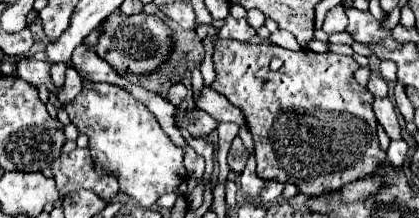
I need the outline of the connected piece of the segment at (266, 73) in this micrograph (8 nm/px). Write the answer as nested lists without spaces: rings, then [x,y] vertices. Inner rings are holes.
[[[216,41],[214,45],[214,69],[216,69],[216,79],[210,85],[214,91],[218,91],[220,95],[224,95],[234,107],[238,107],[244,113],[246,119],[246,127],[252,133],[254,139],[254,155],[256,155],[256,163],[258,163],[258,177],[260,179],[274,179],[278,183],[294,183],[304,195],[312,197],[312,195],[322,195],[322,193],[330,193],[336,189],[336,179],[360,179],[364,175],[368,175],[370,171],[374,171],[376,167],[376,159],[386,159],[386,153],[378,147],[378,137],[376,137],[376,119],[372,113],[372,93],[358,85],[354,79],[354,71],[358,69],[358,63],[352,57],[346,55],[334,55],[330,51],[326,53],[312,53],[306,49],[300,51],[288,51],[282,47],[274,47],[274,45],[248,45],[242,41]],[[278,57],[282,61],[282,67],[278,71],[270,69],[270,61]]]

